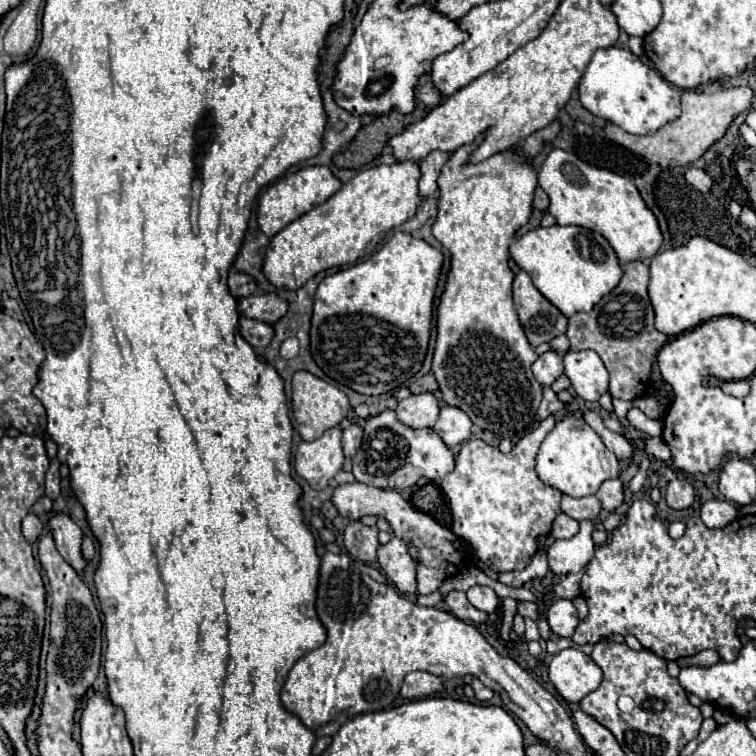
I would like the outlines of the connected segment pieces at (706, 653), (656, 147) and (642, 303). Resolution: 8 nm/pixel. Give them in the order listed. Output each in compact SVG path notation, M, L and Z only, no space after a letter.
M702 650L702 652L698 652L698 654L690 656L690 658L680 658L678 666L694 666L694 664L712 666L716 662L720 662L720 654L716 650Z
M738 86L738 88L720 88L716 92L694 92L686 90L682 92L682 114L676 122L660 128L656 134L650 136L634 136L624 132L622 128L614 124L604 126L604 136L630 152L644 156L664 168L670 166L688 166L696 162L716 140L720 140L730 126L732 118L740 112L746 112L752 106L752 90L748 86Z
M634 260L624 266L624 276L620 284L606 294L590 312L580 312L568 318L566 336L570 340L570 350L594 350L608 374L610 374L610 394L622 400L622 384L648 384L652 360L666 344L666 336L654 328L654 310L646 294L648 286L648 266L642 260Z

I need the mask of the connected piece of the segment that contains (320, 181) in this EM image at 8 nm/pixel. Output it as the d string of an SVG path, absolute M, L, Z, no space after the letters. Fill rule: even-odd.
M310 166L310 168L302 168L290 176L284 176L280 180L276 180L274 184L270 184L258 198L258 210L256 210L256 222L260 226L260 230L272 238L274 234L278 234L284 226L288 226L290 222L294 222L296 218L300 218L302 214L310 212L314 206L322 204L324 200L328 200L338 188L340 188L340 180L334 178L334 174L326 168L326 166Z

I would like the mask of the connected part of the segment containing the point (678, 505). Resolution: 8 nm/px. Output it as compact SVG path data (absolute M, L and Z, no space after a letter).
M676 478L666 486L666 502L674 510L686 510L694 502L694 488L686 478Z

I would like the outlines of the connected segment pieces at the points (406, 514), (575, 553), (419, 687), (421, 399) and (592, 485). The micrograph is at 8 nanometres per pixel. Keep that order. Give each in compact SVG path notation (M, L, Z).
M352 482L352 484L338 486L332 494L332 502L338 514L350 520L360 520L362 516L368 514L384 516L398 538L402 538L406 544L418 546L420 562L416 562L416 570L418 570L418 594L422 596L436 592L440 584L446 580L446 576L450 576L456 570L456 566L462 566L462 562L466 562L466 550L458 540L458 536L452 530L440 526L434 518L414 510L410 502L406 502L396 490L382 490L360 482Z
M582 520L580 522L580 532L570 538L570 540L556 540L546 556L548 556L548 564L550 570L554 574L570 574L570 572L580 572L580 568L584 568L594 554L594 540L592 540L592 530L594 530L594 522L590 520Z
M410 672L406 678L404 678L404 684L402 684L402 698L406 700L416 700L416 698L428 698L428 696L434 696L438 692L442 692L442 680L434 674L428 674L428 672Z
M412 394L406 400L398 402L396 406L396 418L408 426L408 428L432 428L438 418L438 400L434 394Z
M566 414L542 442L536 456L536 474L544 484L560 490L562 494L582 498L596 494L602 482L618 478L620 466L618 458L606 450L600 436L584 422L584 418Z

